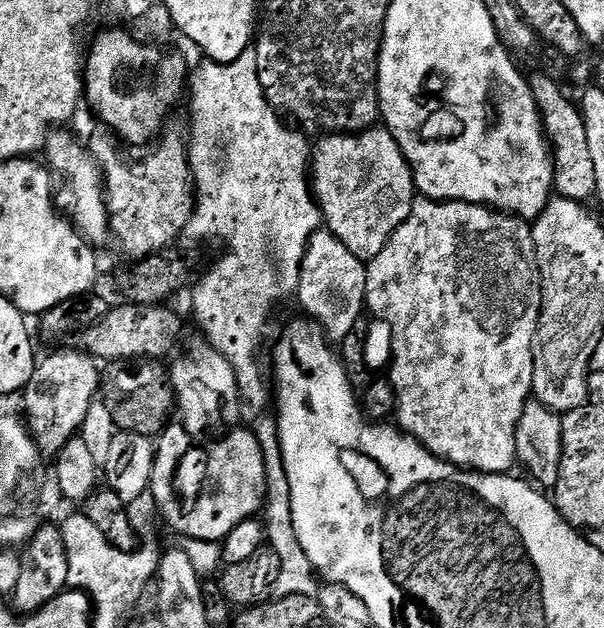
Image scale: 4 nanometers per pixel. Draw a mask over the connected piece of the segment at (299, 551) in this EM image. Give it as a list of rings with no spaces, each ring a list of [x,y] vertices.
[[[268,414],[259,415],[255,420],[257,421],[252,425],[252,430],[258,438],[263,454],[263,466],[266,470],[265,503],[262,509],[265,539],[269,547],[273,548],[280,558],[280,574],[273,586],[273,595],[277,599],[288,596],[306,596],[315,599],[319,595],[320,582],[315,568],[307,558],[302,544],[298,541],[298,534],[294,531],[289,476],[286,474],[285,463],[282,462],[277,422],[275,417],[268,416]]]

